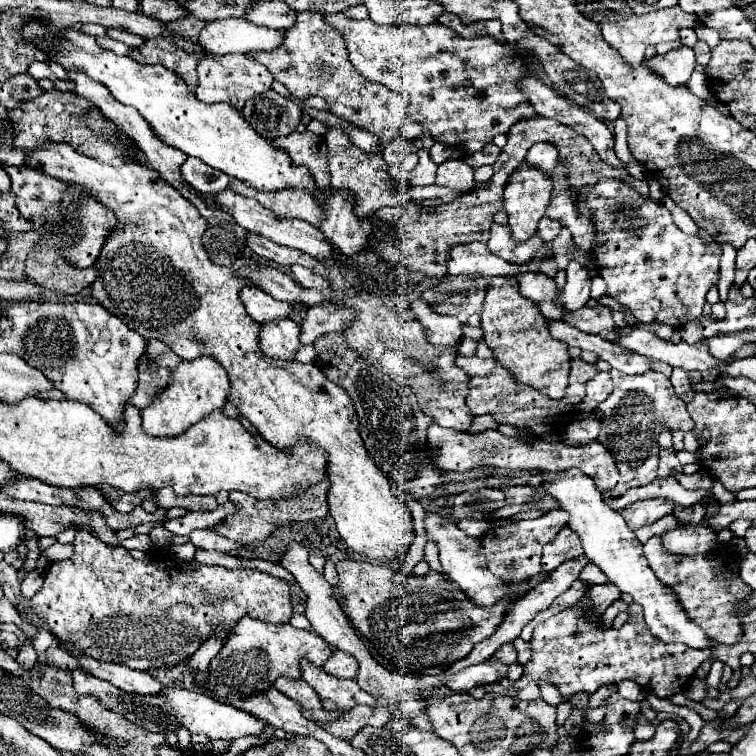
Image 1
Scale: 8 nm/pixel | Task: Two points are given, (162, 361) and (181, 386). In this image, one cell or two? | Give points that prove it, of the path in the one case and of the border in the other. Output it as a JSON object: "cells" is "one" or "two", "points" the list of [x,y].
{"cells":"two","points":[[141,410],[146,410],[146,407],[149,407],[158,398],[158,395],[170,386],[170,383],[173,381],[174,369],[183,360]]}

